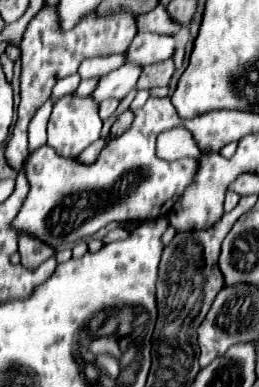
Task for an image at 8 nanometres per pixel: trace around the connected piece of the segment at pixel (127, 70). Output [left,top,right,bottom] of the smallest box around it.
[91,64,141,102]

